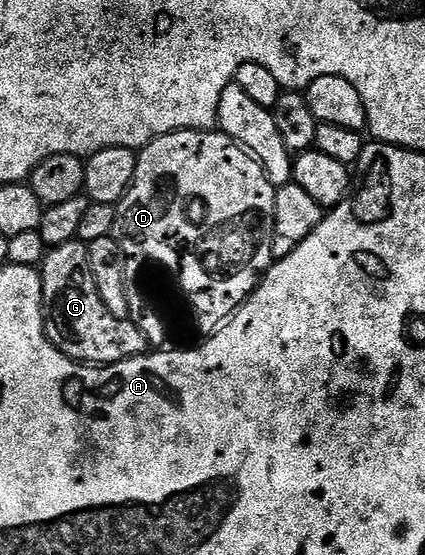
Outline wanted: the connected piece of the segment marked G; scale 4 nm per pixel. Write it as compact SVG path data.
M77 240L60 244L45 251L46 259L40 265L42 276L42 309L46 315L46 335L48 340L60 352L64 352L73 362L111 366L129 358L139 358L147 353L148 338L129 317L117 318L111 307L101 298L93 270L89 266L87 243Z

